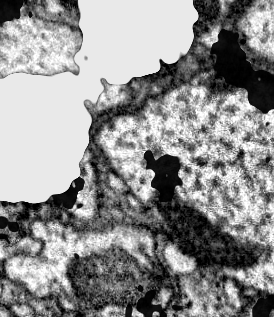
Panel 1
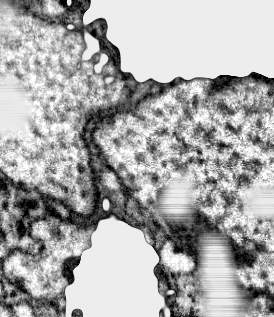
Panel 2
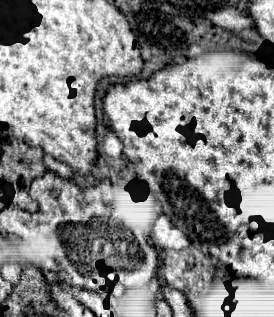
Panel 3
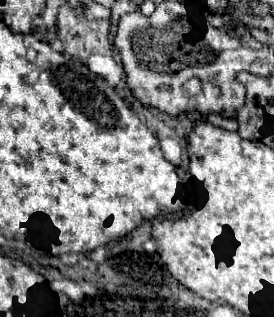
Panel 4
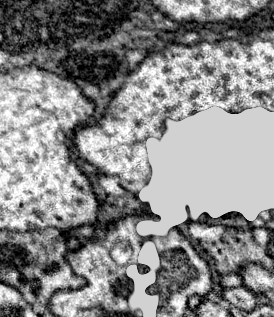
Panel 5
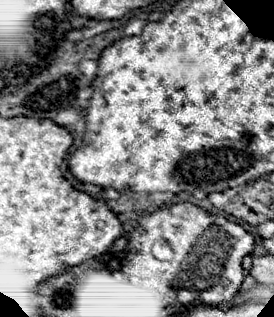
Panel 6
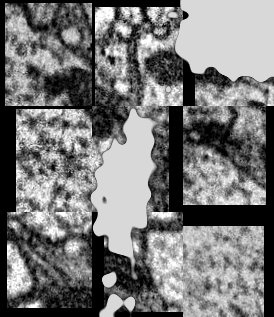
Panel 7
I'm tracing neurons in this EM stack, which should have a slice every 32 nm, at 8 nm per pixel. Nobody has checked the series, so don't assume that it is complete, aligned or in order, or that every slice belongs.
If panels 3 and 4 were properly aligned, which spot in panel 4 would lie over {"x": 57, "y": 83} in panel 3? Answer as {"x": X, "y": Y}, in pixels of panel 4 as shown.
{"x": 231, "y": 202}

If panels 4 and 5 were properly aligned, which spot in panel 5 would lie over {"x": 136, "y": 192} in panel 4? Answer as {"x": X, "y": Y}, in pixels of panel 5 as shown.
{"x": 128, "y": 134}

